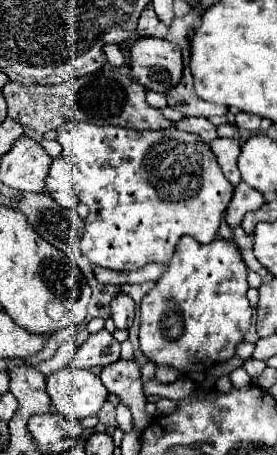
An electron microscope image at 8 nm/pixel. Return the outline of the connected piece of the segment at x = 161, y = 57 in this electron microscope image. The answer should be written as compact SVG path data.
M134 40L130 48L130 68L134 78L148 90L168 92L182 80L182 52L168 40Z

